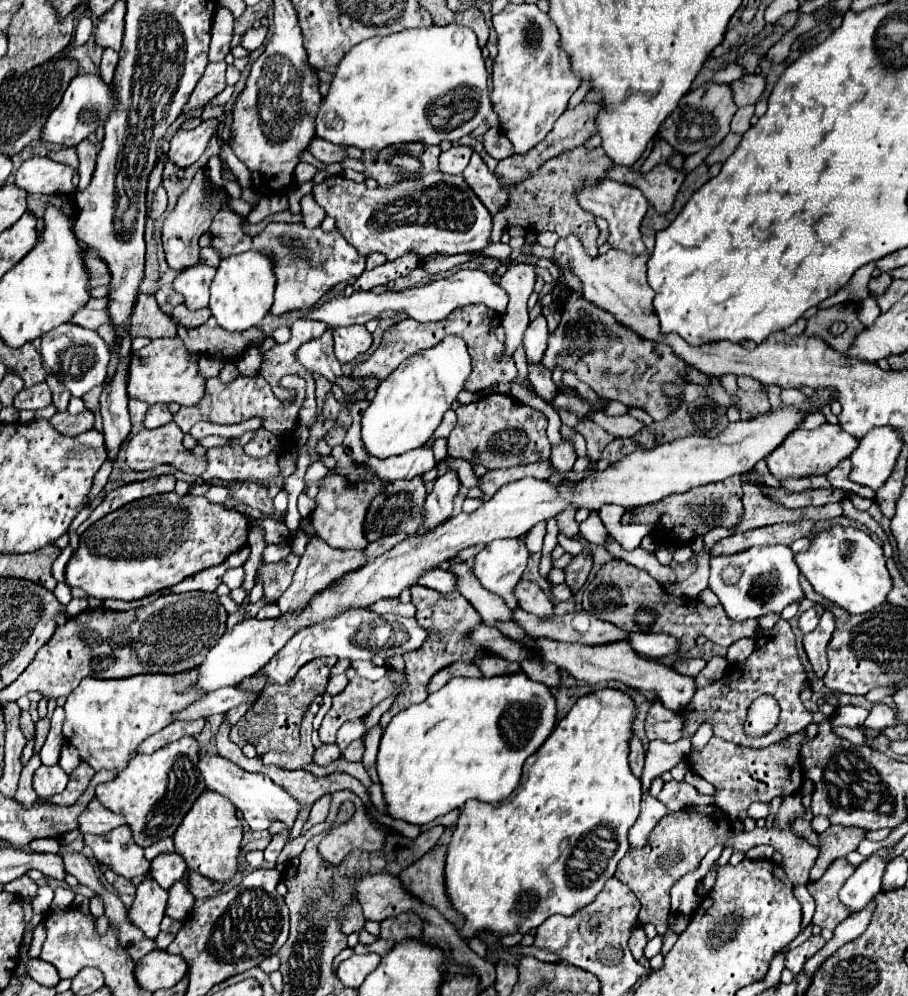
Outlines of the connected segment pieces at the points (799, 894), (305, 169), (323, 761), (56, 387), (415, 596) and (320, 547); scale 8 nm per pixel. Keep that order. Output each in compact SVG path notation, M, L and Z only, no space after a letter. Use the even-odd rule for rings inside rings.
M797 885L794 888L794 895L802 905L802 928L805 928L812 922L812 917L815 912L815 901L808 892L805 885Z
M300 162L294 171L293 180L297 185L302 185L307 181L311 181L318 169L311 164Z
M336 743L323 744L321 747L317 748L313 754L314 763L321 766L327 766L339 758L340 750Z
M47 377L45 379L51 393L53 393L53 405L57 407L57 411L67 411L67 403L69 403L69 391L55 379L55 377Z
M413 585L411 587L411 601L413 601L413 605L417 605L415 617L417 617L419 625L429 629L433 633L433 637L429 637L429 641L425 641L425 645L421 645L417 651L403 655L405 667L407 667L407 677L409 677L409 687L395 699L391 709L387 713L383 713L381 731L385 731L385 727L389 725L393 715L397 715L399 711L403 711L403 709L411 707L413 703L419 703L427 697L425 687L429 683L429 677L433 677L433 673L437 673L439 669L443 669L445 665L451 665L455 661L469 661L471 663L471 661L475 661L477 655L483 655L483 651L485 651L485 647L465 641L465 633L469 633L469 629L477 627L481 623L481 617L463 595L455 593L453 597L445 597L445 593L437 593L435 589Z
M309 533L307 539L309 539L307 549L301 555L301 563L299 563L299 567L295 571L293 583L277 599L277 605L279 605L281 613L285 613L287 609L297 609L297 605L301 605L301 601L305 601L305 597L309 597L309 593L315 593L317 589L321 589L321 585L329 585L329 581L333 577L339 577L341 573L347 573L349 569L357 569L357 567L365 565L365 561L367 561L363 551L343 551L343 549L329 547L317 533Z

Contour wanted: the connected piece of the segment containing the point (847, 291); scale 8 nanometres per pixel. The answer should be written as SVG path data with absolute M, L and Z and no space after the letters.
M874 262L859 268L844 288L839 290L835 295L822 301L817 308L827 309L833 305L844 303L848 300L862 301L867 298L870 295L868 283L875 268L876 263Z

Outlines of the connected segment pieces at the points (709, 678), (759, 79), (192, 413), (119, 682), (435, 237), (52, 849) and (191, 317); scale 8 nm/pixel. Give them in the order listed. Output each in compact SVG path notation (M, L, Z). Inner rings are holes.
M711 657L711 659L707 661L705 669L695 677L697 685L699 685L699 687L707 687L707 685L719 681L719 679L725 675L727 665L729 665L727 659L723 659L723 657Z
M753 73L753 75L745 75L739 81L733 81L731 85L733 85L737 107L755 105L765 91L765 77L759 73Z
M239 375L237 379L233 379L231 383L221 383L217 377L213 379L207 379L207 385L205 385L205 395L203 399L193 405L193 407L181 407L175 415L173 415L173 421L181 427L183 433L187 433L197 421L211 421L211 423L239 423L239 421L245 421L245 419L251 419L251 417L263 417L263 427L269 429L271 433L275 435L281 435L283 443L291 443L291 435L297 427L297 411L303 403L301 399L301 393L305 393L305 381L301 377L295 377L295 375L287 375L281 379L281 385L287 387L287 389L295 389L297 395L293 401L289 403L283 403L281 399L275 397L275 393L271 391L271 385L261 377L243 377Z
M199 667L185 673L163 675L145 673L125 679L93 679L85 677L67 697L63 735L71 745L79 749L83 761L87 761L95 771L123 771L129 761L137 755L137 747L161 731L173 721L173 717L187 709L191 703L207 695L207 691L197 689Z
M429 173L389 189L367 189L365 183L333 175L313 187L313 197L327 215L337 219L345 239L361 255L373 251L383 253L387 259L397 259L407 251L417 251L421 257L431 253L455 255L481 251L489 243L491 215L461 175Z
M35 839L29 843L31 851L41 851L41 853L59 853L59 841L57 839Z
M177 305L177 307L173 309L173 315L175 315L177 321L179 321L181 325L185 325L185 327L199 327L199 325L203 325L203 323L211 317L211 311L209 311L207 307L197 309L197 311L191 311L191 309L187 309L185 305Z

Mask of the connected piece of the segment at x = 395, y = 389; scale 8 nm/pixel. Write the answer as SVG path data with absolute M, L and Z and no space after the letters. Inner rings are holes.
M445 337L435 347L411 355L379 383L375 399L363 413L361 437L365 449L373 457L387 459L423 446L433 437L445 411L451 409L457 395L465 389L471 371L471 357L461 337Z

